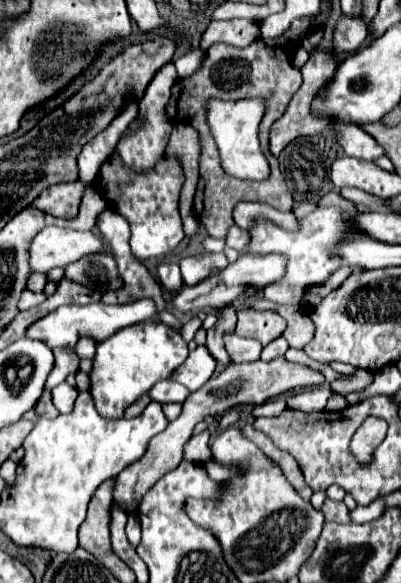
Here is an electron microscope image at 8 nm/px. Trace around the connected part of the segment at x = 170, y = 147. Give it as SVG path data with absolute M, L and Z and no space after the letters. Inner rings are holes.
M175 124L169 144L167 144L167 156L179 158L183 166L183 188L179 194L179 214L183 220L183 230L185 236L191 238L199 222L191 216L191 206L193 206L193 196L197 192L197 182L199 182L199 134L193 126L189 124Z

